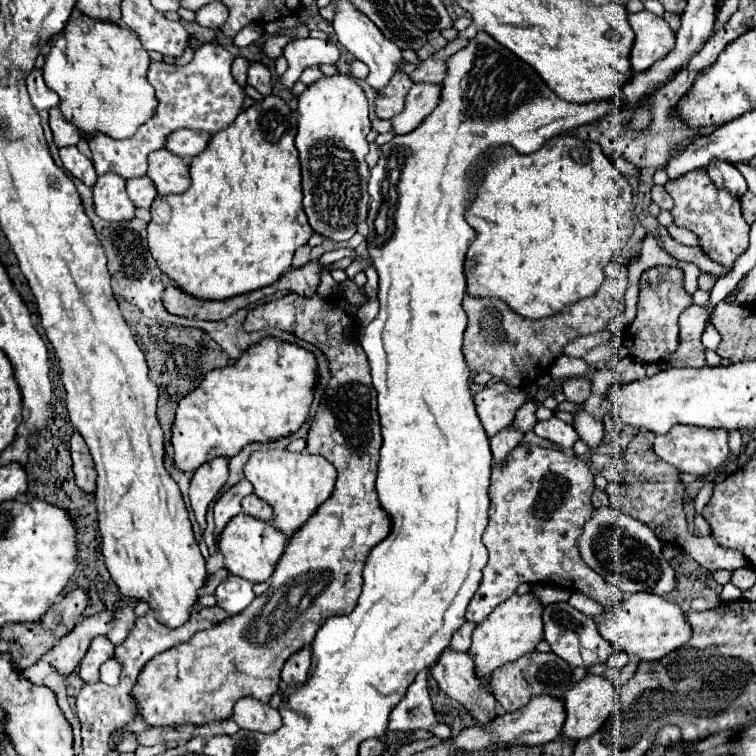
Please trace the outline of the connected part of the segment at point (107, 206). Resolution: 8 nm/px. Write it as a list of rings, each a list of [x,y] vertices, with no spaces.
[[[115,173],[97,177],[93,199],[97,215],[105,221],[129,221],[135,217],[135,205],[125,191],[125,179]]]

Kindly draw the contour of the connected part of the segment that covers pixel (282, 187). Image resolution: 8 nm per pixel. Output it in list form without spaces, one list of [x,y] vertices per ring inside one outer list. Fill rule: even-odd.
[[[267,95],[261,103],[245,109],[243,113],[239,113],[239,117],[235,119],[233,125],[229,125],[227,129],[215,133],[207,145],[207,149],[199,155],[195,155],[191,159],[191,187],[187,189],[187,193],[181,195],[165,195],[165,197],[157,197],[151,205],[151,223],[149,223],[149,251],[157,261],[157,267],[187,295],[203,299],[203,301],[223,301],[229,297],[237,297],[237,295],[245,295],[251,293],[255,289],[273,285],[283,273],[285,269],[289,269],[293,253],[297,247],[305,245],[311,235],[313,229],[307,223],[305,211],[303,211],[303,191],[301,191],[301,169],[299,169],[299,157],[297,157],[297,149],[295,149],[295,133],[297,133],[297,115],[285,105],[283,99],[275,97],[275,95]]]

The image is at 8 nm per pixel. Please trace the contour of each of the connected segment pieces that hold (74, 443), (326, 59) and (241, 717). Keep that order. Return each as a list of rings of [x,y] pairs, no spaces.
[[[73,431],[73,437],[71,437],[71,459],[73,459],[75,483],[83,491],[93,493],[95,491],[95,467],[93,467],[87,443],[77,431]]]
[[[297,39],[291,45],[287,45],[283,55],[289,63],[289,69],[283,73],[281,83],[287,89],[293,89],[293,85],[299,81],[301,73],[307,67],[321,65],[321,63],[335,65],[341,51],[335,45],[327,45],[327,41],[321,39]]]
[[[251,697],[239,699],[233,711],[233,721],[247,731],[275,733],[281,727],[281,715],[277,709],[253,701]]]

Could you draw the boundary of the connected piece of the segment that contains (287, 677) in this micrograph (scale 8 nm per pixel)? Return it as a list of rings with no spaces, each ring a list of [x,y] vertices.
[[[309,647],[293,653],[293,657],[285,663],[285,667],[281,671],[281,685],[287,687],[305,683],[307,675],[309,675],[309,665],[311,665],[311,649]]]

